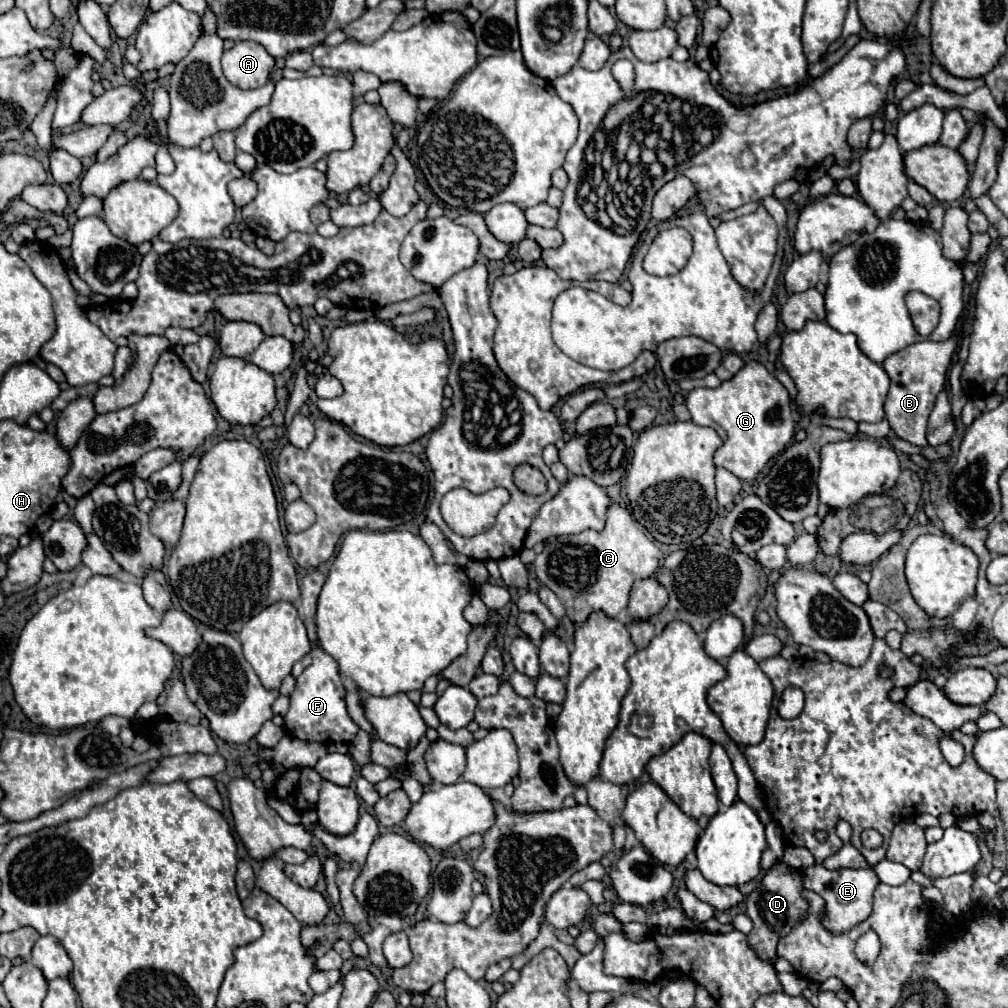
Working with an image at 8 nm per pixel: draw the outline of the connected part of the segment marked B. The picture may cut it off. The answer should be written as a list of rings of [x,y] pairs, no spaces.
[[[956,334],[944,342],[930,342],[930,340],[918,342],[918,344],[912,344],[908,348],[888,356],[882,362],[886,374],[892,380],[890,392],[884,402],[886,420],[890,422],[890,428],[894,430],[894,434],[900,436],[902,440],[908,440],[910,444],[916,444],[916,446],[928,444],[926,442],[926,422],[934,408],[934,400],[936,400],[938,392],[944,388],[946,372],[952,364],[952,356],[958,348],[958,342],[960,342],[960,334]]]

